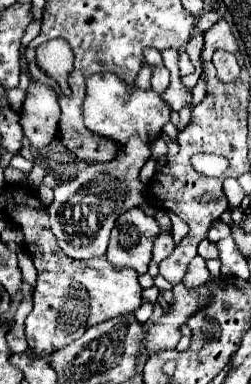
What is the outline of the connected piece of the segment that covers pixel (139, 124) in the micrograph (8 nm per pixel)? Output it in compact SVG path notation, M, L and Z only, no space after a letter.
M94 74L86 80L86 100L84 100L84 124L94 134L106 136L118 144L126 144L132 134L138 134L143 142L157 138L163 127L170 122L172 108L154 92L144 92L140 88L130 90L114 74Z

